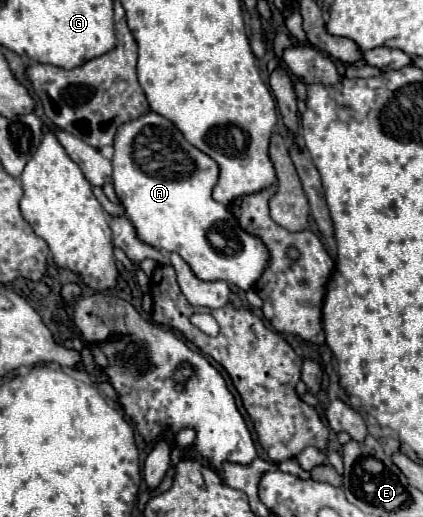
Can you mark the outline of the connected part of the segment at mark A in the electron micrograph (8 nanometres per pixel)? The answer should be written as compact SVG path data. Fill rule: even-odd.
M153 111L121 125L121 129L117 129L113 147L115 193L121 199L121 205L125 207L129 219L133 221L137 235L155 249L179 253L189 263L193 273L203 281L221 279L233 283L243 291L251 289L269 265L269 249L259 237L241 229L229 207L213 201L211 193L219 179L219 165L209 155L193 147L169 119Z

